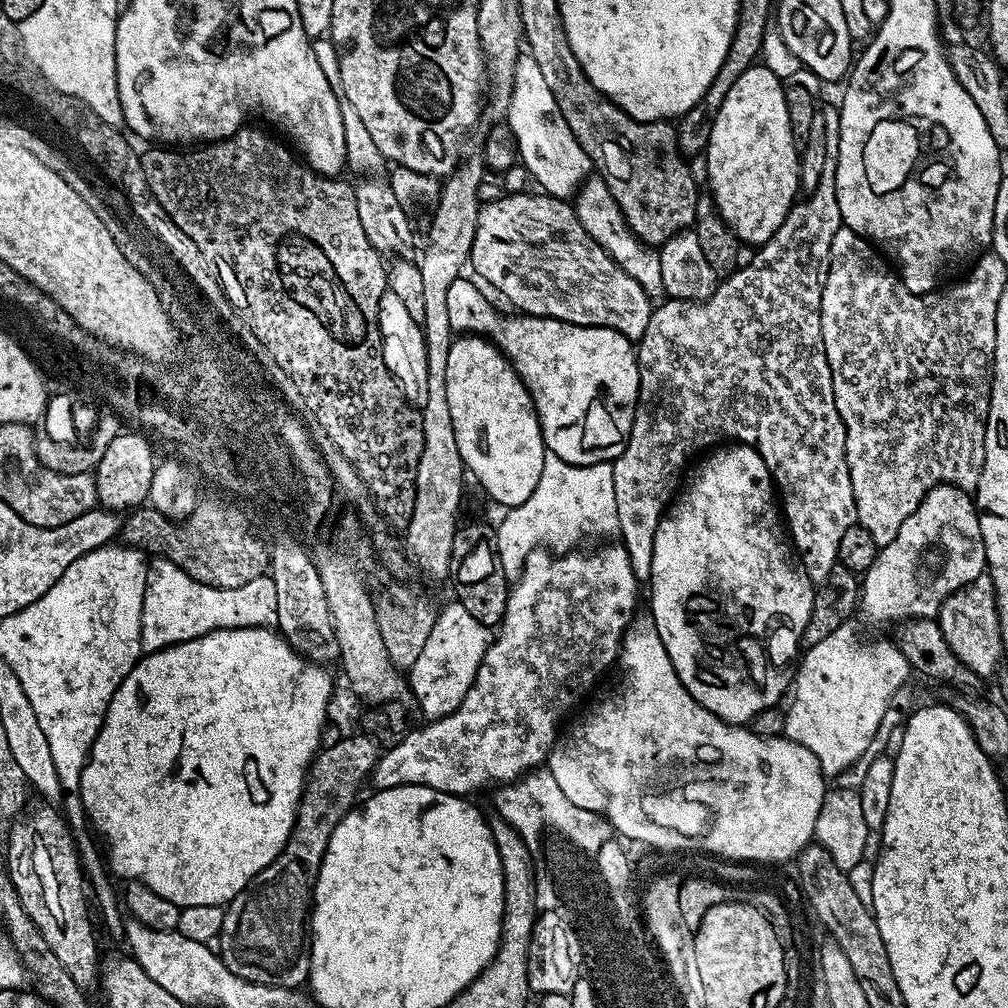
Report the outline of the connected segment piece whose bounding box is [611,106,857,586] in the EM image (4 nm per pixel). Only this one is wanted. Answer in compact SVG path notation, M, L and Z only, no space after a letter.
M832 106L826 110L823 109L819 115L822 122L826 122L826 166L822 166L822 178L818 178L818 186L807 197L808 204L803 204L803 202L793 204L779 230L765 244L759 245L753 258L753 264L747 266L746 269L737 268L736 271L727 273L726 278L719 281L713 296L705 300L704 303L692 303L669 298L660 302L665 302L665 304L657 303L646 330L640 335L636 348L636 361L640 375L640 397L636 400L636 413L634 414L634 422L626 450L622 450L620 457L611 461L612 473L614 474L614 502L618 502L618 526L620 527L618 540L624 545L637 581L647 581L652 575L654 534L660 525L660 517L664 515L674 493L677 491L676 479L679 478L684 463L695 452L701 451L700 453L703 453L721 442L749 444L751 448L758 450L758 454L762 454L762 458L772 475L773 485L778 489L778 500L782 505L782 520L786 525L790 543L798 557L800 567L803 568L804 573L808 575L813 585L819 586L826 582L830 570L838 563L836 558L838 541L841 540L842 534L846 534L846 530L851 524L857 523L854 494L850 486L850 470L846 466L846 458L844 457L846 454L846 426L842 422L842 418L838 414L838 406L834 402L832 375L820 333L820 303L824 289L824 275L828 273L828 259L832 253L834 234L838 234L838 230L842 226L840 211L838 210L838 198L836 197L840 109Z

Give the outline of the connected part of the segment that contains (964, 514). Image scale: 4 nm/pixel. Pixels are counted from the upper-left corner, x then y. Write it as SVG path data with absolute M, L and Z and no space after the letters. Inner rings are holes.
M951 482L934 486L918 502L918 510L898 526L894 542L877 551L874 562L862 574L862 591L858 601L859 615L864 615L872 624L899 625L905 620L930 620L939 617L942 602L960 588L973 584L985 575L984 543L980 529L980 514L973 497L964 493L963 487Z

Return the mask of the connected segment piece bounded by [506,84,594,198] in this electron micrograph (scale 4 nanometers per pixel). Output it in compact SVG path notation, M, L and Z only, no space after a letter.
M540 84L529 92L513 91L507 97L507 127L512 130L516 139L516 151L519 163L541 184L543 191L550 196L572 198L580 188L580 183L593 171L592 159L582 150L578 138L574 138L574 130L566 126L566 118L562 118L562 110L558 110L558 102L554 102L554 94L550 94L550 86Z

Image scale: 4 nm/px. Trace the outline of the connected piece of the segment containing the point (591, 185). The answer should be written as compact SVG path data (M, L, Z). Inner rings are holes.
M592 174L592 177L581 186L580 193L577 194L576 200L574 199L574 207L586 234L590 234L590 238L594 238L594 242L602 246L606 254L614 258L616 265L626 270L626 274L630 274L630 278L640 283L649 298L660 298L665 295L658 251L649 250L630 230L618 202L614 202L614 194L610 194L610 186L606 186L606 182L599 174Z

